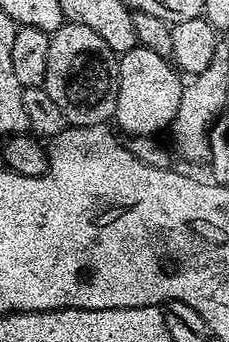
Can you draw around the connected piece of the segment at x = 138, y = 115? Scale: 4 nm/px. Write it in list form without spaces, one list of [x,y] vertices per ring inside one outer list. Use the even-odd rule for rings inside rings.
[[[139,46],[121,53],[118,62],[118,97],[114,111],[116,124],[119,124],[126,131],[127,137],[162,134],[165,128],[167,131],[174,123],[176,110],[180,110],[180,94],[183,83],[184,80],[179,69],[167,57],[156,54],[156,50],[148,50]]]

